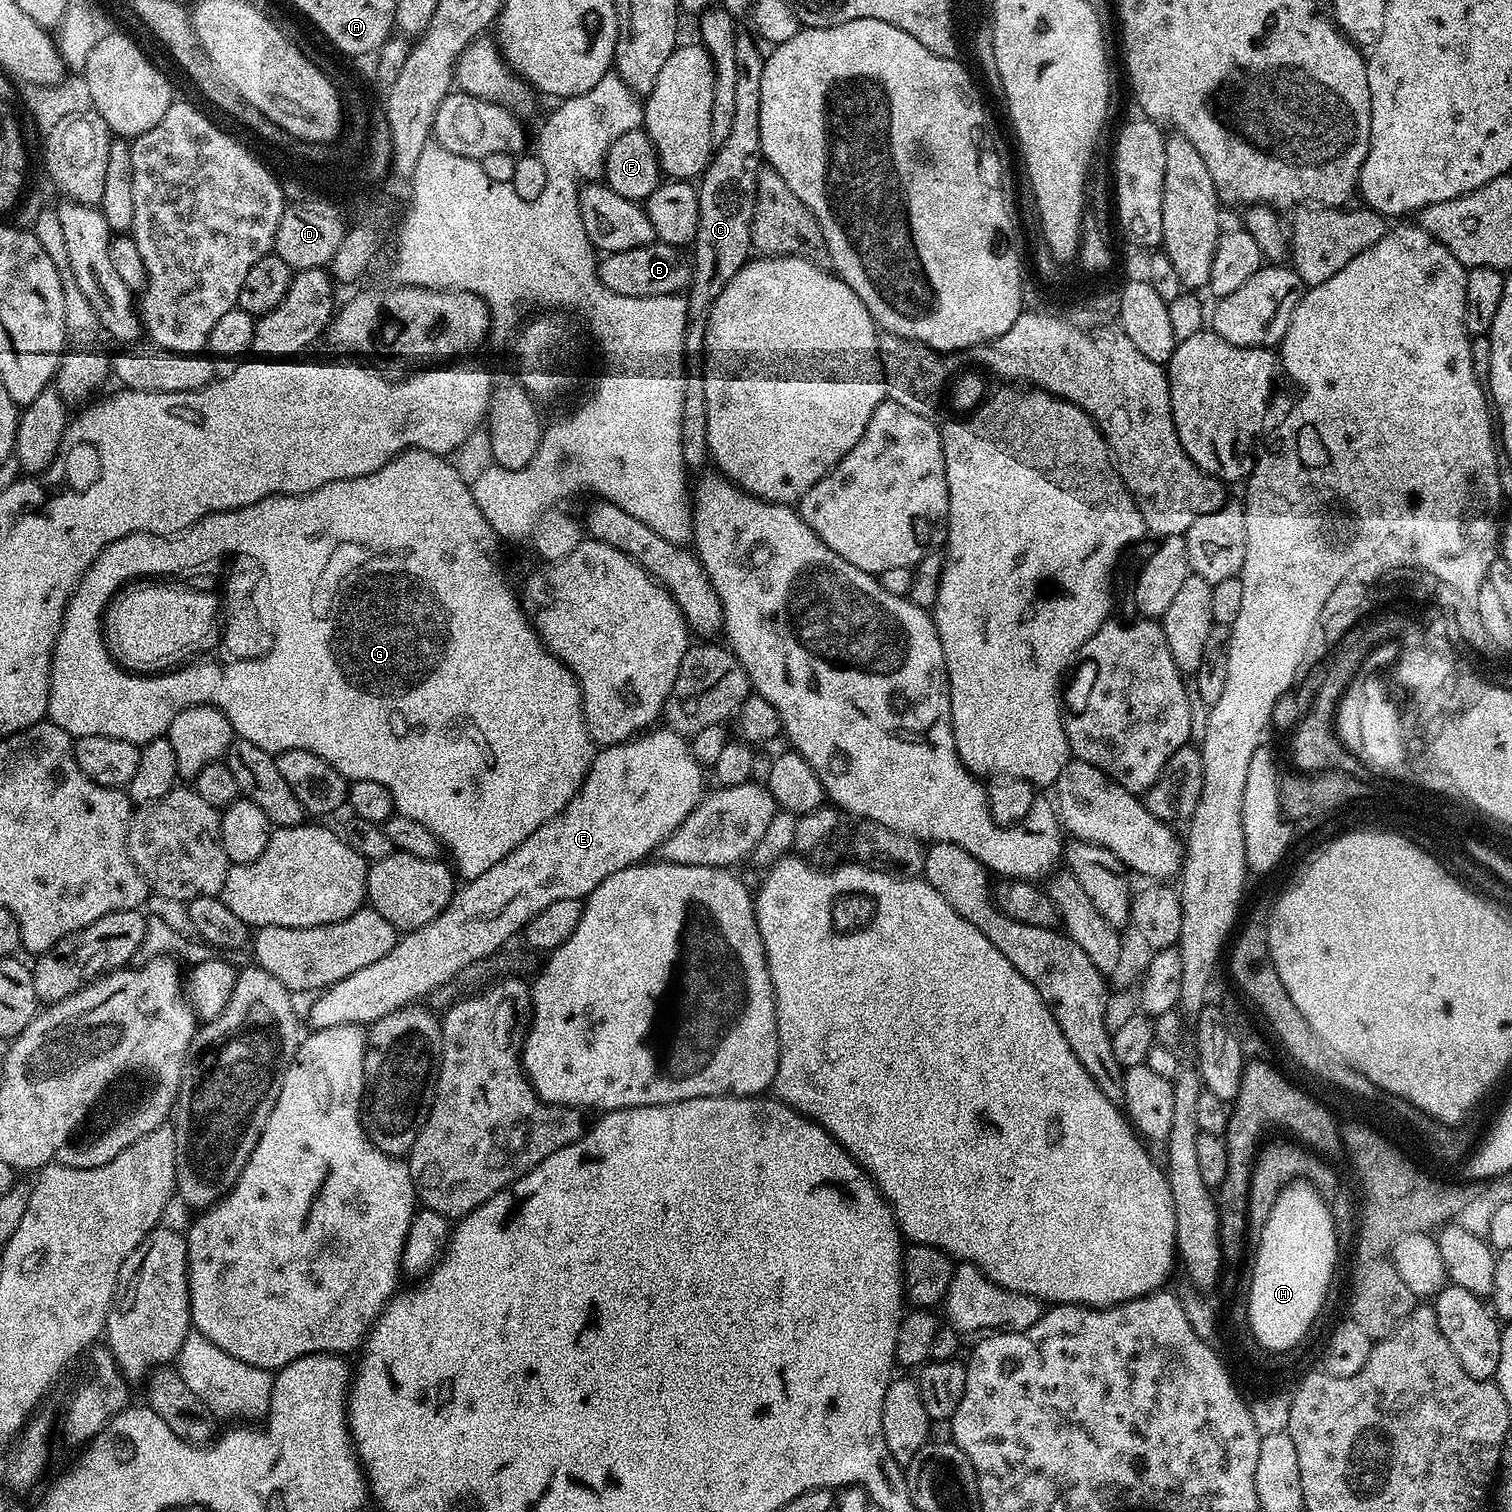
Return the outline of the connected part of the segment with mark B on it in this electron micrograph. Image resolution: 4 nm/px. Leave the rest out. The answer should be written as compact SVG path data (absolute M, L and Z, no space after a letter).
M653 242L634 250L609 252L599 261L600 281L616 296L641 300L643 296L674 296L683 293L692 283L693 261L683 256L674 244Z

